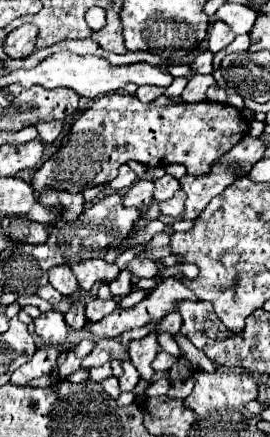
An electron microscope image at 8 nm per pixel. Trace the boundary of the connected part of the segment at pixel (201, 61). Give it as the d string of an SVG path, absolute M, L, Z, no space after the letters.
M205 50L200 52L198 56L196 56L195 60L191 63L191 68L197 74L209 74L212 72L212 52L209 50Z

